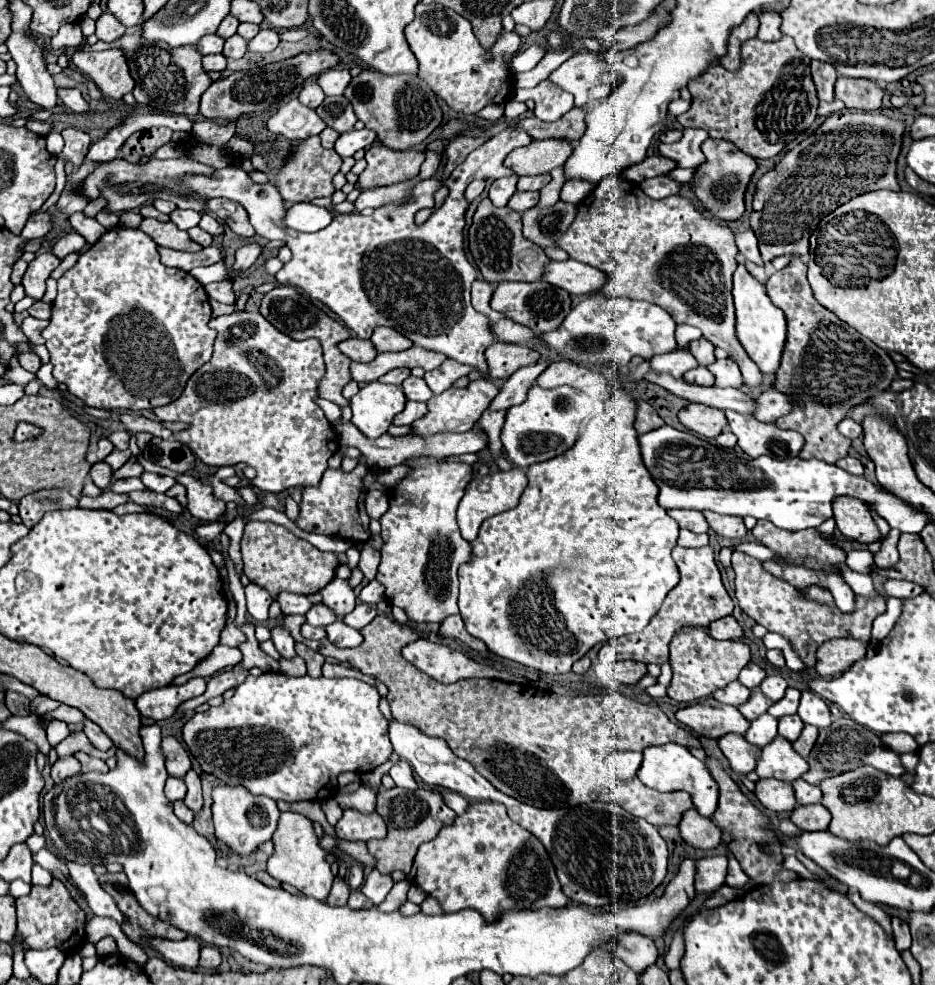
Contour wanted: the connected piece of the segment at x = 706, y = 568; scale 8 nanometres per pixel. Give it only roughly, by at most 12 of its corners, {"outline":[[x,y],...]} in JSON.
{"outline":[[675,547],[681,581],[651,623],[617,639],[619,659],[663,665],[683,627],[733,601],[707,547]]}

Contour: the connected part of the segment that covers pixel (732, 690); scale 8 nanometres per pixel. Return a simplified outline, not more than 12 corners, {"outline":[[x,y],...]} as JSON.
{"outline":[[739,681],[713,693],[719,703],[739,707],[751,691]]}

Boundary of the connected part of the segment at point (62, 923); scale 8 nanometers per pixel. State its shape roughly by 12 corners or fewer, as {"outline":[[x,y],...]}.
{"outline":[[59,879],[17,899],[19,937],[71,953],[85,913]]}

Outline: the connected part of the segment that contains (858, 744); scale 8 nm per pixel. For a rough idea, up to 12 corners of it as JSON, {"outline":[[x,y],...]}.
{"outline":[[849,717],[819,729],[811,785],[861,765],[901,777],[899,755]]}

